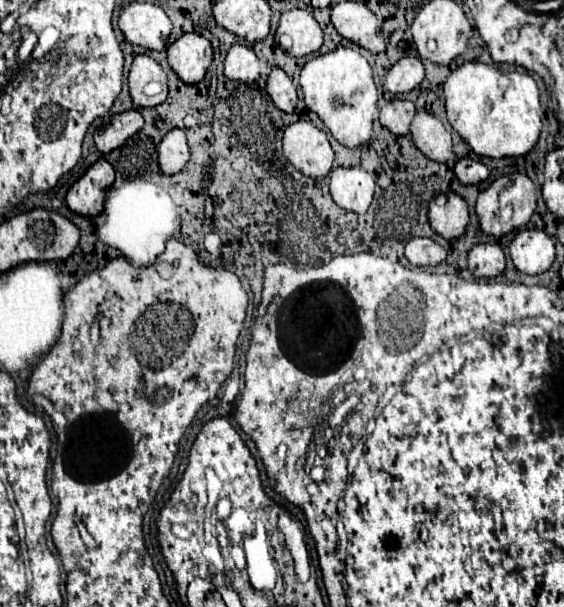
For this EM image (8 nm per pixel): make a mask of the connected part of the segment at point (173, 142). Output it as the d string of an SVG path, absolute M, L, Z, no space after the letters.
M173 128L159 144L159 166L163 174L177 174L189 162L189 144L185 130Z

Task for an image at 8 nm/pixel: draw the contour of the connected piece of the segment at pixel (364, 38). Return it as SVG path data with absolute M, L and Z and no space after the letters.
M363 2L335 4L331 8L331 22L343 38L359 44L373 54L385 52L381 22Z

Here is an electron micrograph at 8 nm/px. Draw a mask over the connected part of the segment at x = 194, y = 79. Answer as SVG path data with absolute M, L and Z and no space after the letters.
M183 34L167 48L167 60L185 84L197 84L205 78L207 68L213 62L213 48L201 34Z

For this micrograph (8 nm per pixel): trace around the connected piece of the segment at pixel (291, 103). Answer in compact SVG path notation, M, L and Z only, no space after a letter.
M273 68L267 78L267 94L275 102L275 106L283 112L293 112L297 106L297 90L291 84L291 78L281 70Z

